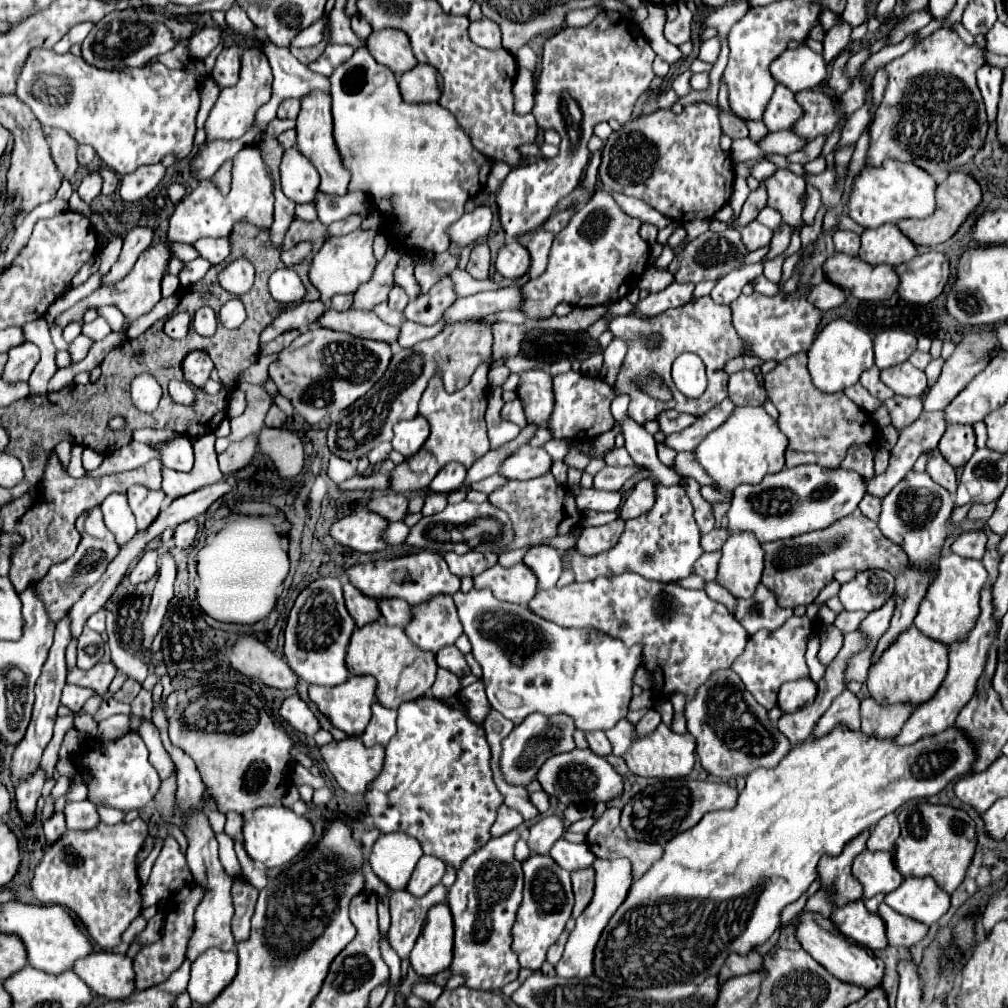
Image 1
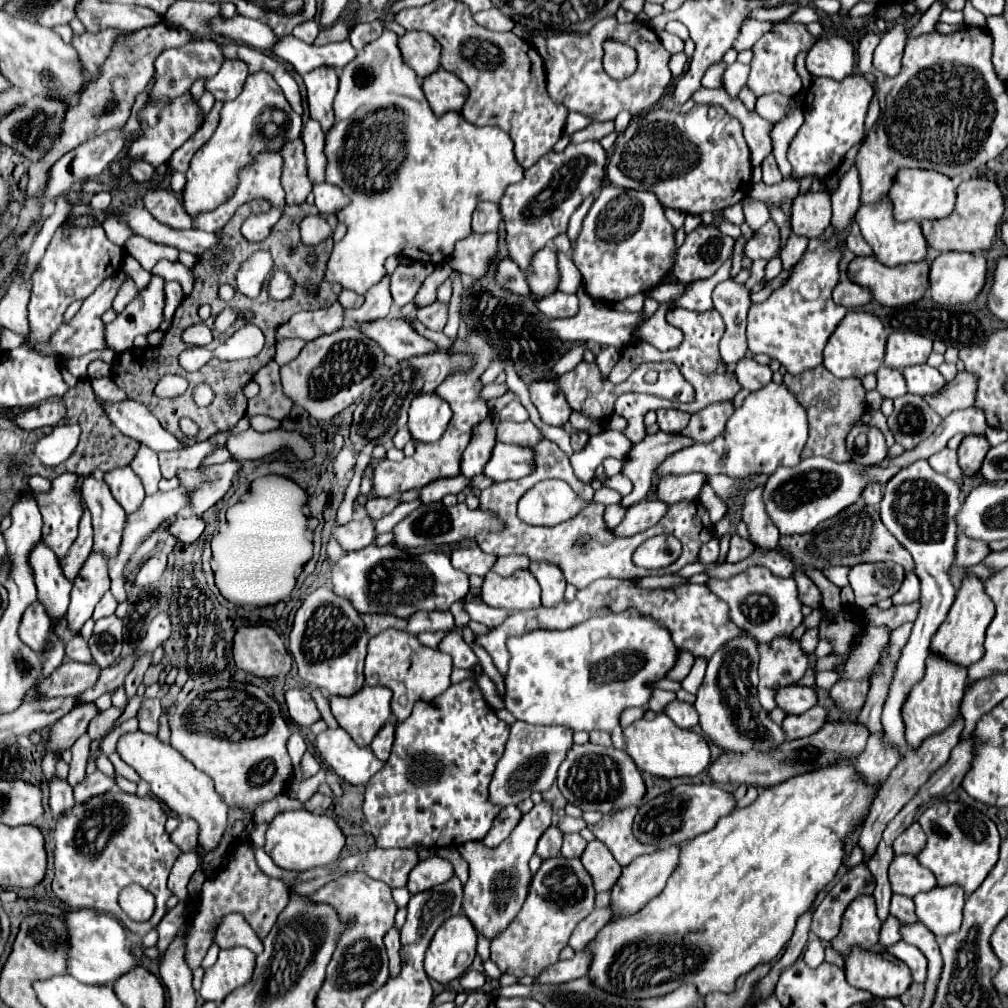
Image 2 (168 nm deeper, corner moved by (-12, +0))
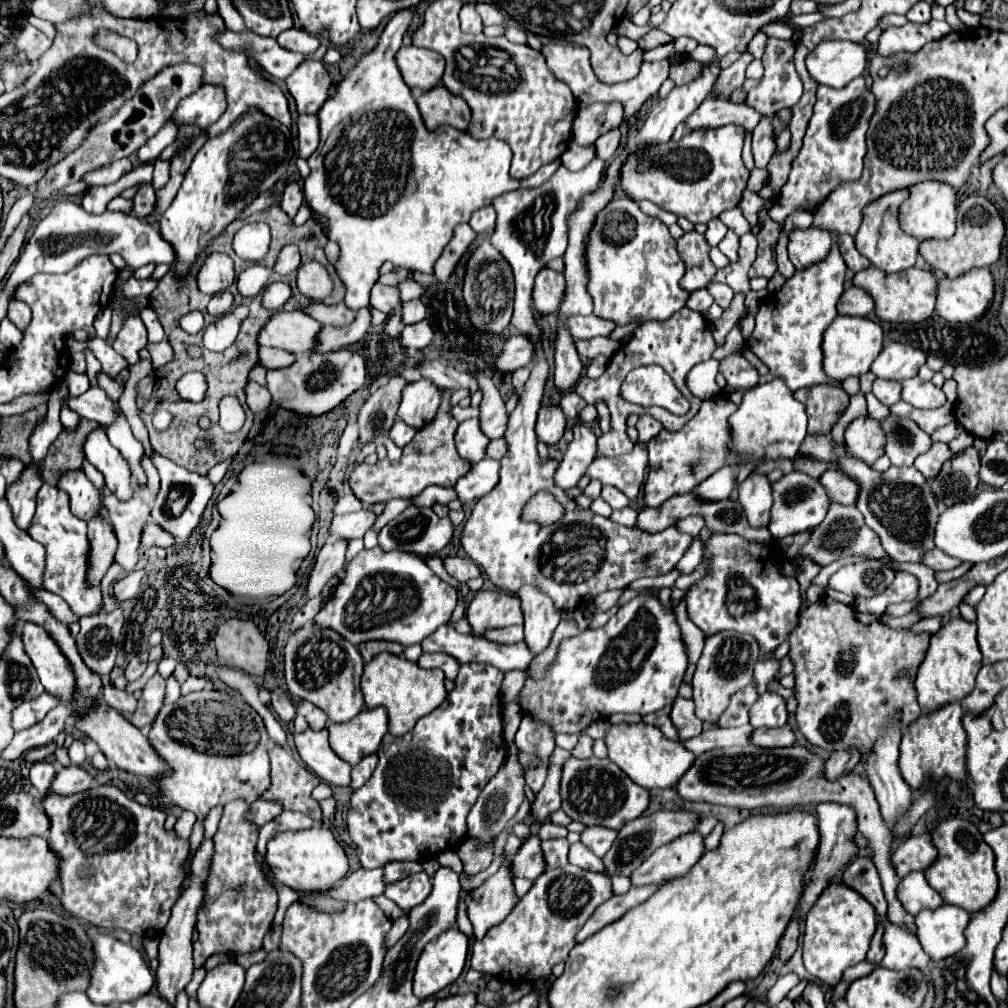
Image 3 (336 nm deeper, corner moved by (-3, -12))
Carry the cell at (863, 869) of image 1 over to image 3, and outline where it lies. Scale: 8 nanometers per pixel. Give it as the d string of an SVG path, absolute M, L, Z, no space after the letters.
M921 871L911 873L899 883L897 897L909 915L917 915L921 909L937 909L943 905L943 899L935 889L931 889Z

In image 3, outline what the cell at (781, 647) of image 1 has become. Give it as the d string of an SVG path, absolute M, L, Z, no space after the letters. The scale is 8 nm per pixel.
M747 687L747 689L741 689L739 693L735 693L735 697L731 697L731 705L727 707L727 713L723 713L723 717L719 717L719 727L747 725L749 709L757 701L757 697L759 697L757 689L753 689L753 687Z

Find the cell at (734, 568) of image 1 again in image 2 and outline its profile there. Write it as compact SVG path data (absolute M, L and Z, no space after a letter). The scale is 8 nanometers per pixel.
M762 485L746 495L746 507L742 511L742 521L746 523L748 539L756 549L774 551L778 547L780 533L774 527L774 523L770 521L770 517L766 515L766 511L764 511L760 491L762 491Z

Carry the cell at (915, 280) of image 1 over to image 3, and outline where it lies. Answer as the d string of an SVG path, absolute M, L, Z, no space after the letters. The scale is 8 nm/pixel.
M971 269L957 279L941 277L935 311L947 321L971 323L985 315L993 297L995 281L989 269Z

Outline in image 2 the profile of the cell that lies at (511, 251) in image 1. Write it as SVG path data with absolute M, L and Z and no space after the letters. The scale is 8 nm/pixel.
M552 247L540 249L536 257L532 257L532 265L528 267L526 281L530 285L530 291L538 297L550 295L556 291L558 283L558 269L556 269L556 251Z

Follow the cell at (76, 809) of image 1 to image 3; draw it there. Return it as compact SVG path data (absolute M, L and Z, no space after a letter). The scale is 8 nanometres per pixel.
M69 765L69 767L59 767L55 773L55 781L51 781L51 789L59 795L73 795L73 793L81 793L87 791L93 783L93 777L77 767L77 765Z

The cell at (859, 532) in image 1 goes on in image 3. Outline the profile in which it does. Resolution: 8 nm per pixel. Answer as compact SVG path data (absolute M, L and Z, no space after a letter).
M831 503L831 509L825 517L825 521L821 521L821 525L817 525L811 533L795 533L791 537L783 537L777 541L781 555L785 559L795 559L795 557L811 557L815 563L819 563L821 567L827 567L829 563L833 563L835 559L841 557L843 551L847 551L847 555L865 555L865 557L873 557L883 561L885 565L889 565L885 561L885 553L881 547L879 537L875 537L875 533L867 527L867 523L863 521L863 515L859 513L857 507L853 505L839 505L839 503Z

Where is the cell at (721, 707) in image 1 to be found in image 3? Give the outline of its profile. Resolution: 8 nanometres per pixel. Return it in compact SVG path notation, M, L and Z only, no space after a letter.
M715 633L705 639L703 655L697 661L697 669L693 673L693 701L695 713L707 725L717 725L719 715L727 709L729 697L751 683L753 667L759 657L759 645L755 645L755 637L741 633Z

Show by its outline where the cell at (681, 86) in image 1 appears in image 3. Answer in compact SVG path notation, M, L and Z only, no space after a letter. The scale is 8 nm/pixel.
M743 51L741 57L727 69L721 69L719 73L719 79L713 87L713 93L715 97L729 97L733 89L741 87L743 81L745 81L745 69L747 65L753 61L753 55L749 51Z

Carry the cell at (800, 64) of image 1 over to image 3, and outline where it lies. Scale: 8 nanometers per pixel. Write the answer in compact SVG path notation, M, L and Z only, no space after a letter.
M823 41L807 55L811 77L835 89L845 87L867 69L867 49L851 41Z

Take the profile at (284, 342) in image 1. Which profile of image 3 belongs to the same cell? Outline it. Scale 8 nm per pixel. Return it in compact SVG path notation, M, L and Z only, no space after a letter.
M259 347L259 363L267 369L289 367L295 359L297 359L297 355L293 355L289 351L281 351L281 349L273 349L273 347Z

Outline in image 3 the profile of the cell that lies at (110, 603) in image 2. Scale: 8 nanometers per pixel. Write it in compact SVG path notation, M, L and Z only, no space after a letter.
M43 483L37 493L37 511L27 533L45 547L43 587L59 595L75 615L85 617L95 613L103 595L101 585L93 585L91 589L83 585L83 581L87 581L87 553L91 551L87 541L87 523L71 513L67 493L49 483Z

